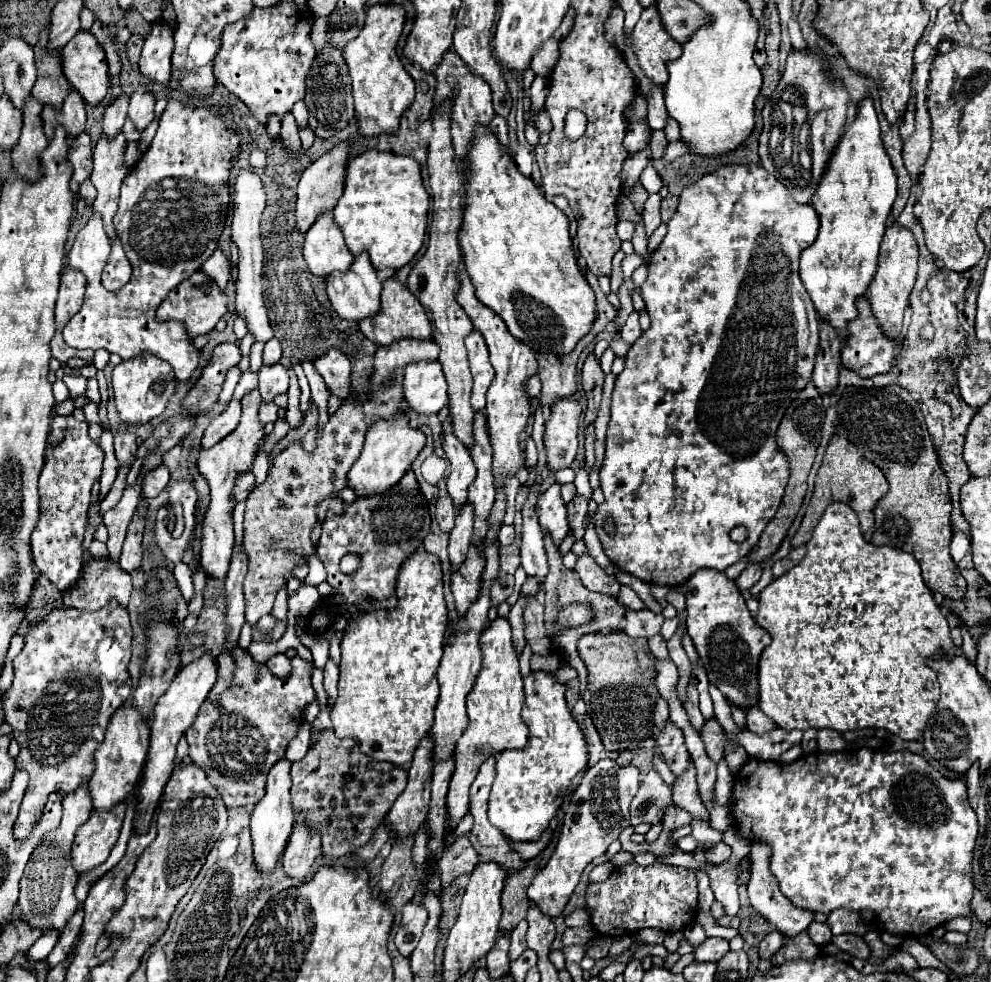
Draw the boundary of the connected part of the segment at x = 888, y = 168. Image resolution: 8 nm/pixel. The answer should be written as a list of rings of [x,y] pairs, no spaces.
[[[862,99],[852,123],[838,143],[828,169],[812,197],[820,217],[816,241],[800,255],[800,279],[820,319],[848,337],[848,321],[856,317],[856,299],[866,295],[878,267],[878,247],[886,219],[896,199],[896,173],[880,139],[880,125],[872,99]]]

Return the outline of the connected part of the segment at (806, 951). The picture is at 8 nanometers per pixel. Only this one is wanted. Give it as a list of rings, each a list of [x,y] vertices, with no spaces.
[[[798,933],[798,937],[788,937],[782,945],[782,949],[778,949],[778,953],[774,953],[774,957],[770,959],[774,965],[780,965],[784,961],[796,961],[796,959],[814,959],[820,953],[820,949],[810,941],[808,933]]]

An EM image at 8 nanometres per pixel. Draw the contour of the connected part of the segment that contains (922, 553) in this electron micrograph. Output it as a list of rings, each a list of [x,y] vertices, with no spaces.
[[[900,385],[884,389],[846,387],[836,411],[840,417],[838,435],[854,443],[866,459],[878,465],[890,483],[890,491],[874,509],[876,533],[872,543],[912,553],[922,567],[922,577],[930,591],[954,601],[964,599],[966,581],[950,557],[950,481],[938,463],[920,403]]]

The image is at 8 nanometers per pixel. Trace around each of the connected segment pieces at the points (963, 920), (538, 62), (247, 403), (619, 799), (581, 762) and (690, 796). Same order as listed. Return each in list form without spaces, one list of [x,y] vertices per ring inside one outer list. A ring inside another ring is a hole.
[[[956,917],[946,921],[946,931],[960,931],[960,933],[968,933],[972,927],[972,919],[970,917]]]
[[[550,37],[546,43],[542,43],[542,49],[538,49],[534,61],[532,61],[532,71],[540,77],[548,77],[558,61],[558,39]]]
[[[252,391],[252,393],[244,395],[244,409],[242,409],[240,425],[226,439],[216,443],[212,449],[206,449],[206,451],[202,449],[200,459],[198,459],[200,475],[208,481],[210,495],[212,495],[212,501],[208,505],[208,511],[204,515],[204,523],[202,523],[202,553],[200,553],[202,557],[200,557],[200,565],[218,583],[226,581],[230,555],[232,555],[232,545],[234,545],[234,525],[232,525],[234,481],[238,479],[238,473],[246,473],[246,471],[252,469],[252,463],[258,455],[260,441],[264,439],[264,423],[258,419],[256,401],[260,401],[258,391]]]
[[[604,759],[604,761],[598,761],[594,767],[590,767],[586,771],[586,775],[582,777],[578,789],[572,793],[572,799],[570,799],[570,805],[566,809],[566,817],[564,817],[564,825],[562,825],[562,831],[560,831],[560,837],[558,837],[558,843],[556,843],[556,849],[548,861],[548,865],[538,871],[538,875],[534,877],[532,885],[528,887],[528,899],[538,905],[538,909],[548,915],[548,917],[558,917],[562,915],[570,895],[574,893],[578,881],[580,881],[580,875],[584,871],[584,867],[594,859],[594,857],[600,857],[606,853],[608,845],[618,839],[620,831],[624,827],[630,825],[630,803],[634,799],[634,793],[638,791],[638,781],[640,781],[640,771],[634,767],[634,765],[628,765],[628,767],[618,767],[614,761],[610,759]]]
[[[536,671],[524,679],[522,719],[530,729],[530,737],[522,749],[506,749],[496,757],[496,777],[488,809],[490,823],[510,841],[538,841],[560,809],[572,779],[588,765],[584,733],[574,717],[570,717],[564,691],[566,687],[552,673]]]
[[[690,761],[686,773],[676,775],[676,781],[672,785],[672,795],[674,795],[674,803],[682,809],[686,809],[692,817],[702,817],[704,821],[708,821],[708,811],[702,805],[702,799],[698,795],[698,785],[696,785],[696,769],[694,763]]]

